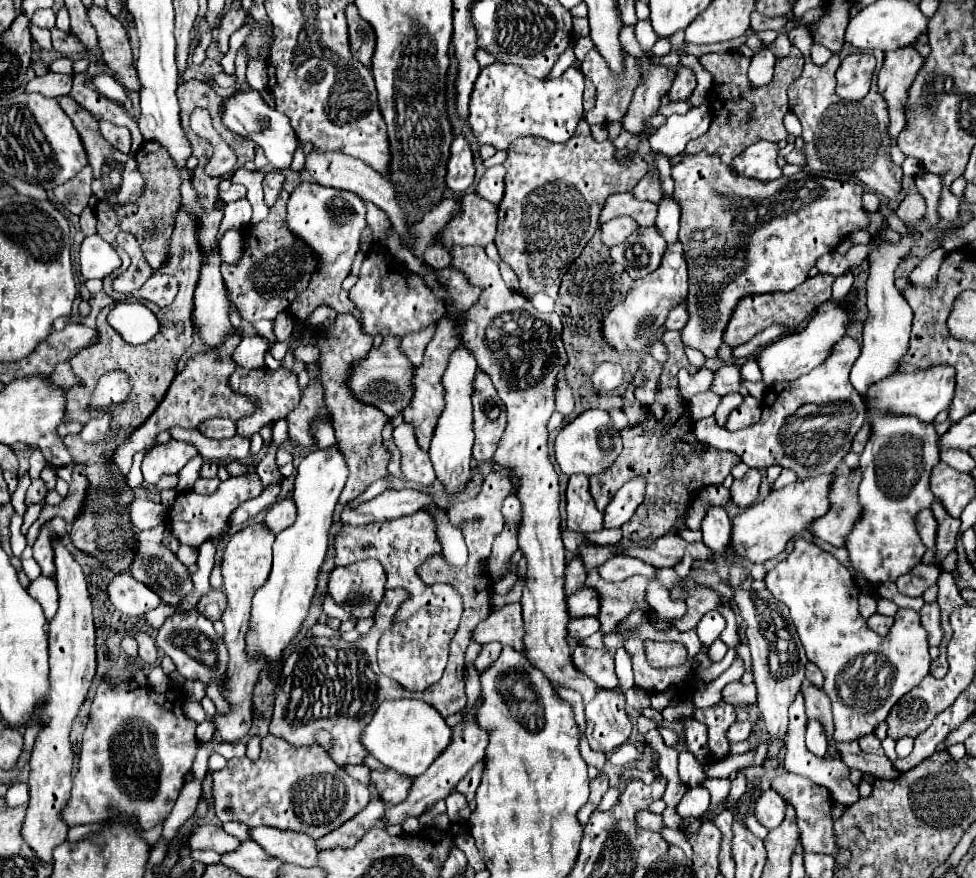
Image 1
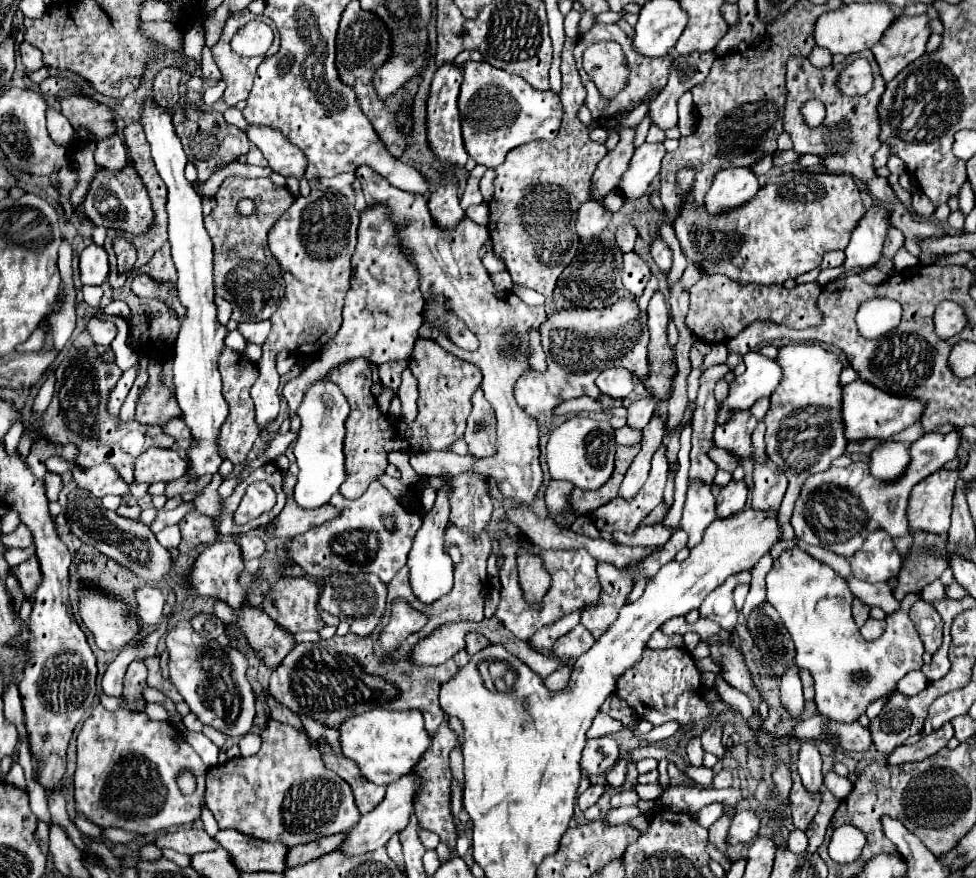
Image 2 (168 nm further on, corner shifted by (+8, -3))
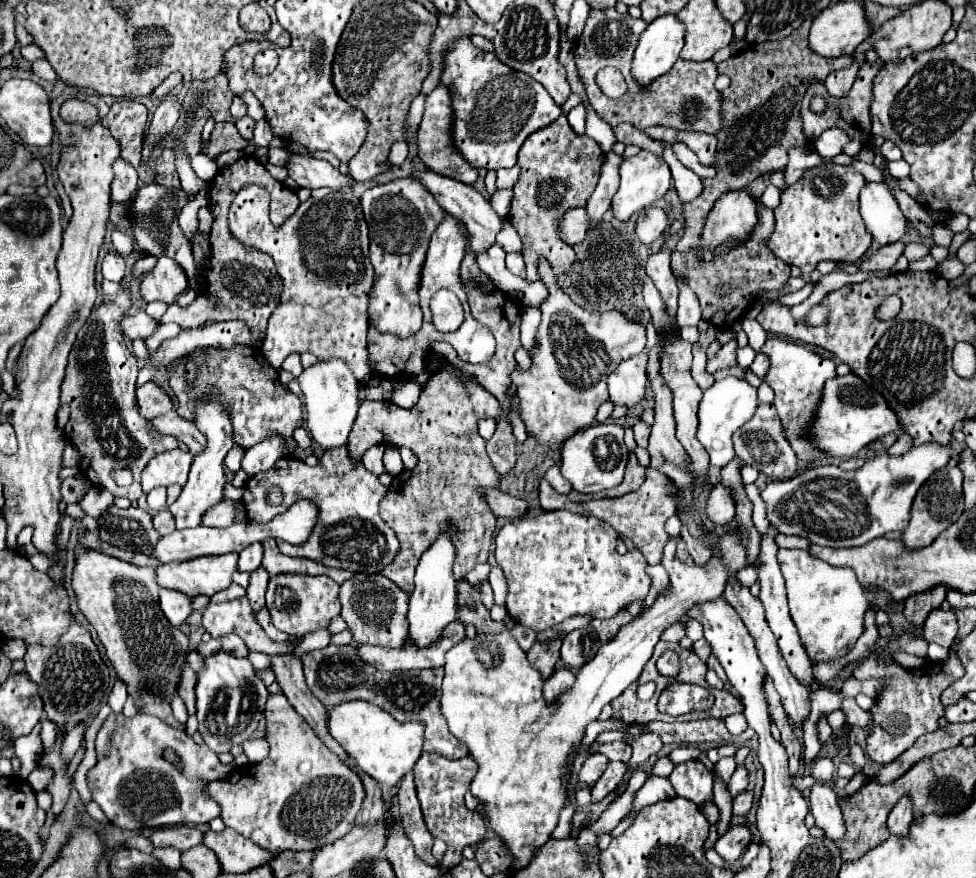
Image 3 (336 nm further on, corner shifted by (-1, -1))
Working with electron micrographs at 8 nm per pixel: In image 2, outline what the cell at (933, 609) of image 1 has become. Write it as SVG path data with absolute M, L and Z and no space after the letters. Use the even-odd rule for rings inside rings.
M919 599L911 611L909 617L923 641L923 647L927 653L935 653L941 645L941 637L943 637L943 619L937 613L937 609L929 603L925 603L923 599Z

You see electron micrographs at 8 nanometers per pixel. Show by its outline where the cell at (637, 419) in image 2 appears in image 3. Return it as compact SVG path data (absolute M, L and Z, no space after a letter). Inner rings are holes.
M638 421L634 425L634 437L640 447L648 447L648 437L650 437L650 425L644 421Z

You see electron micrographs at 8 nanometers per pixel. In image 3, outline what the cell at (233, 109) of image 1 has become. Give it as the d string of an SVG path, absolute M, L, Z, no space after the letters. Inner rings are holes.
M294 151L288 157L286 169L298 187L308 187L308 189L330 187L338 191L354 183L350 175L340 175L340 171L334 169L328 161L318 161L312 155L302 155Z

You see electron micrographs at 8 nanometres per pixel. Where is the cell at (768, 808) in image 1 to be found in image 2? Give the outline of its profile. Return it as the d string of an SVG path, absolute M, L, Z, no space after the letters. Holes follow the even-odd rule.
M739 811L735 813L729 833L727 833L727 845L739 845L739 843L751 843L757 837L759 831L759 819L757 815L749 811Z

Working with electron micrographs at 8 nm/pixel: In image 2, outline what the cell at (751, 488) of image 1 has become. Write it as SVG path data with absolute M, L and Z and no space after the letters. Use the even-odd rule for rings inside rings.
M729 481L725 487L721 487L717 495L717 517L725 519L731 517L731 513L739 513L745 507L747 499L747 485L745 481Z

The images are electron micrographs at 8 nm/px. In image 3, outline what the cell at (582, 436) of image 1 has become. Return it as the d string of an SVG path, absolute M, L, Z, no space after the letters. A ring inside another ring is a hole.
M596 423L584 431L576 431L562 447L562 475L580 493L598 493L622 483L624 467L628 461L628 449L624 445L624 431L618 423Z

